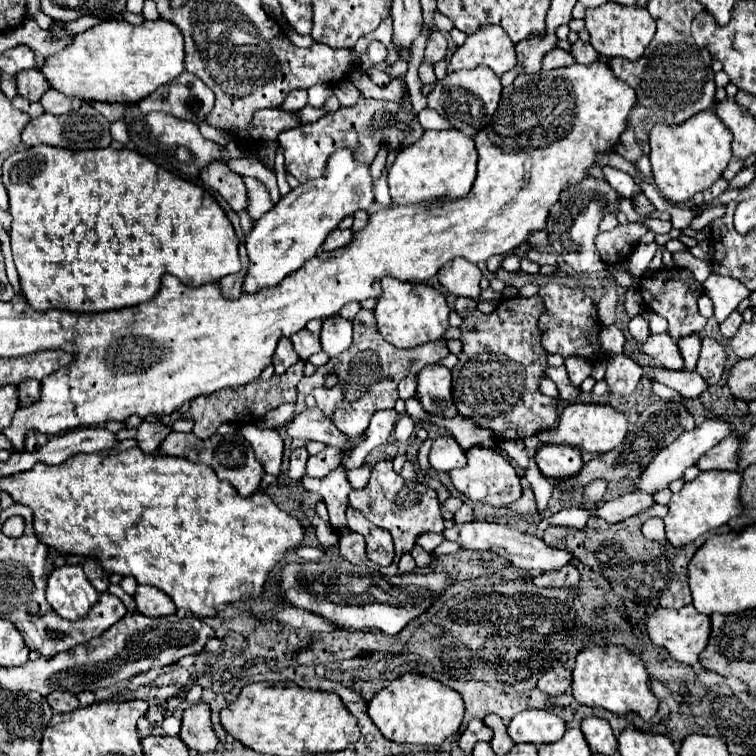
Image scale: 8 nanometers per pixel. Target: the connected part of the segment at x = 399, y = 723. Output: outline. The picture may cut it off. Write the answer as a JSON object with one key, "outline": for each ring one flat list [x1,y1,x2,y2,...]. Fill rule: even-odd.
{"outline":[[405,672,387,688,379,690,369,702,371,720,385,738,395,742,441,744,445,738,453,736,459,730,463,714,465,706,459,692,449,686,443,686,439,680,415,672]]}

